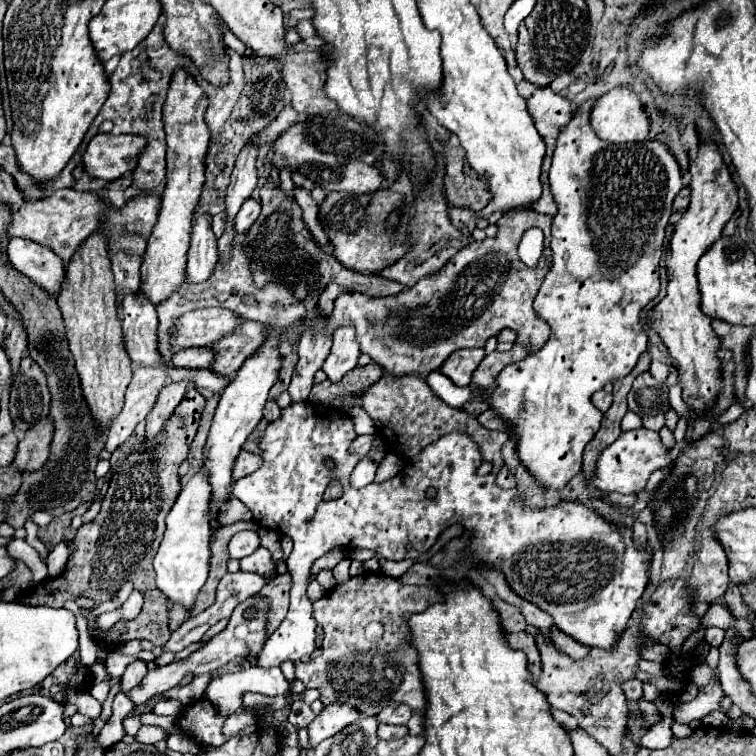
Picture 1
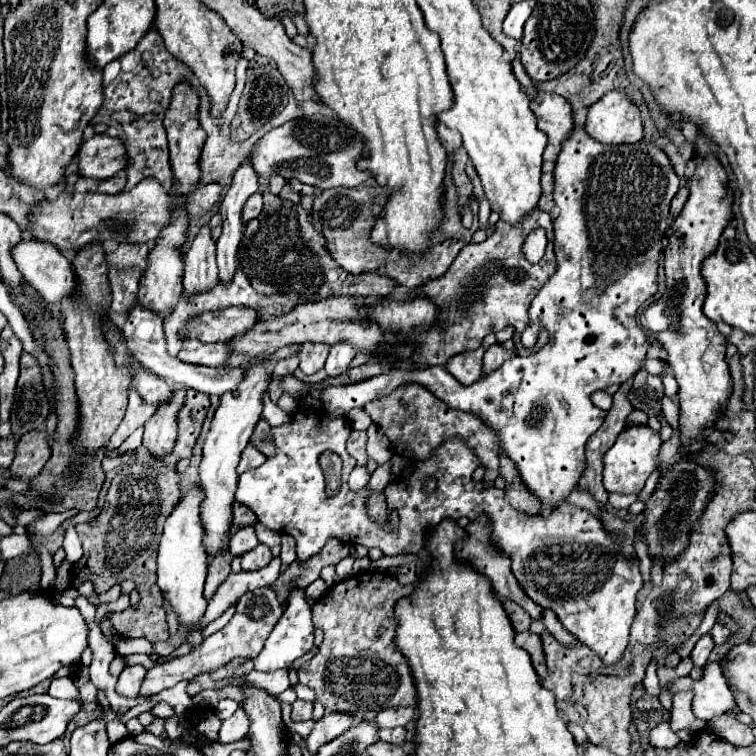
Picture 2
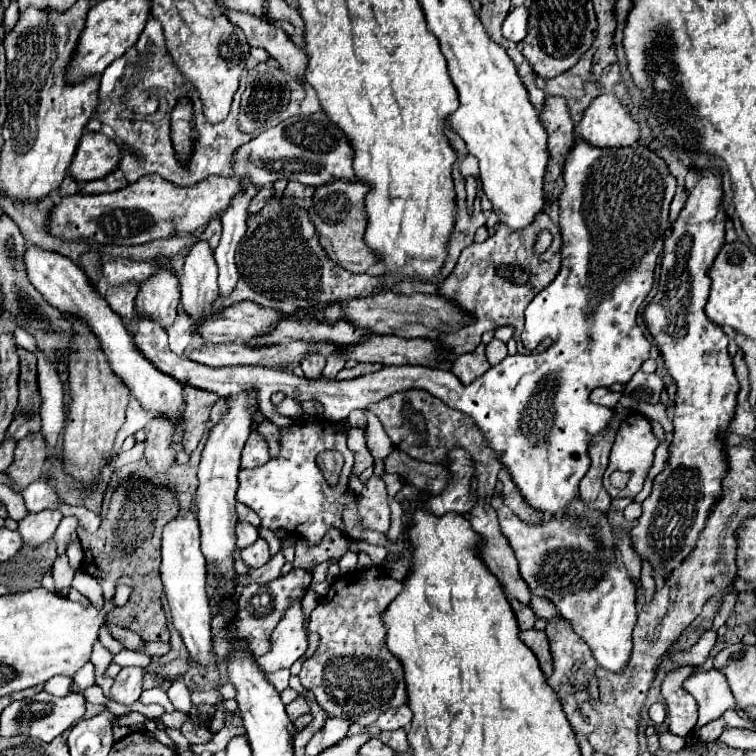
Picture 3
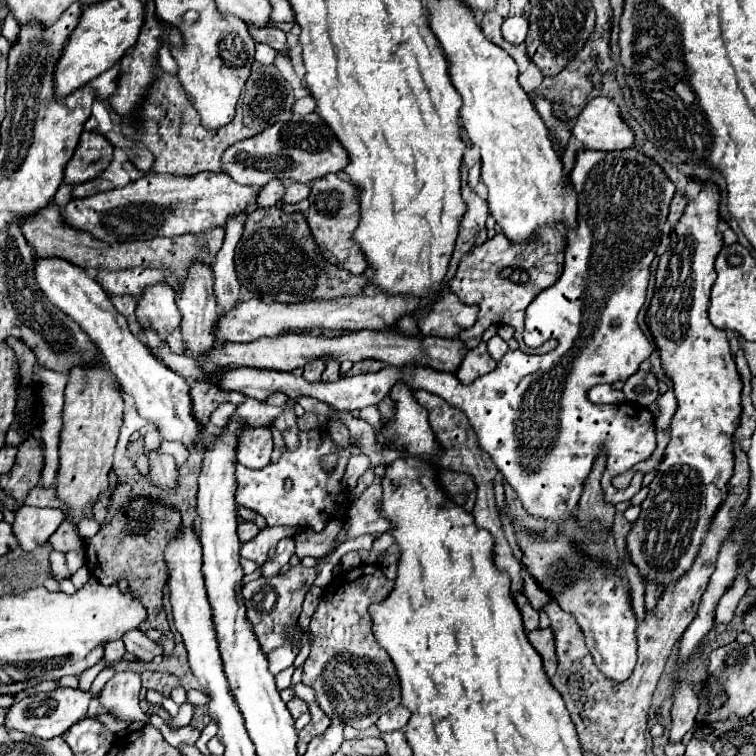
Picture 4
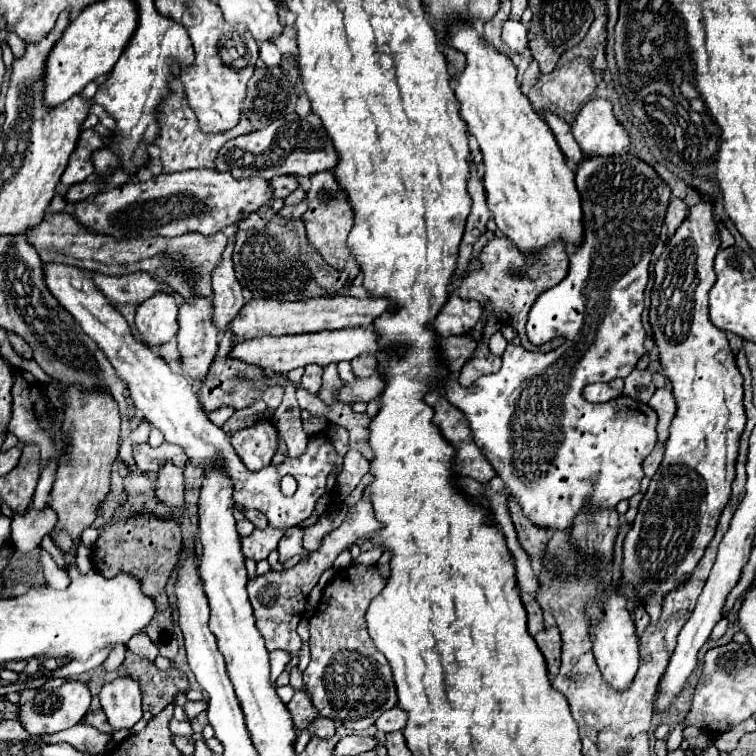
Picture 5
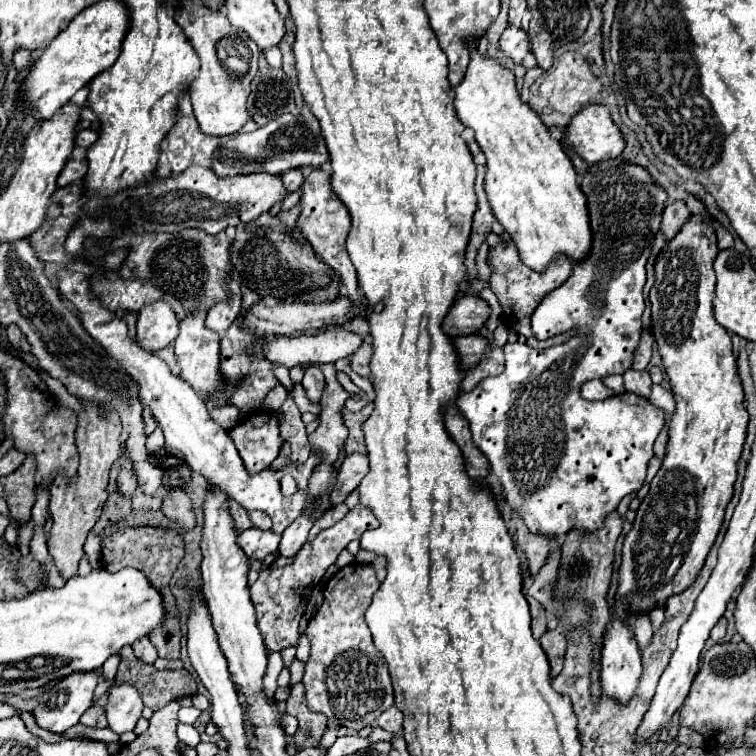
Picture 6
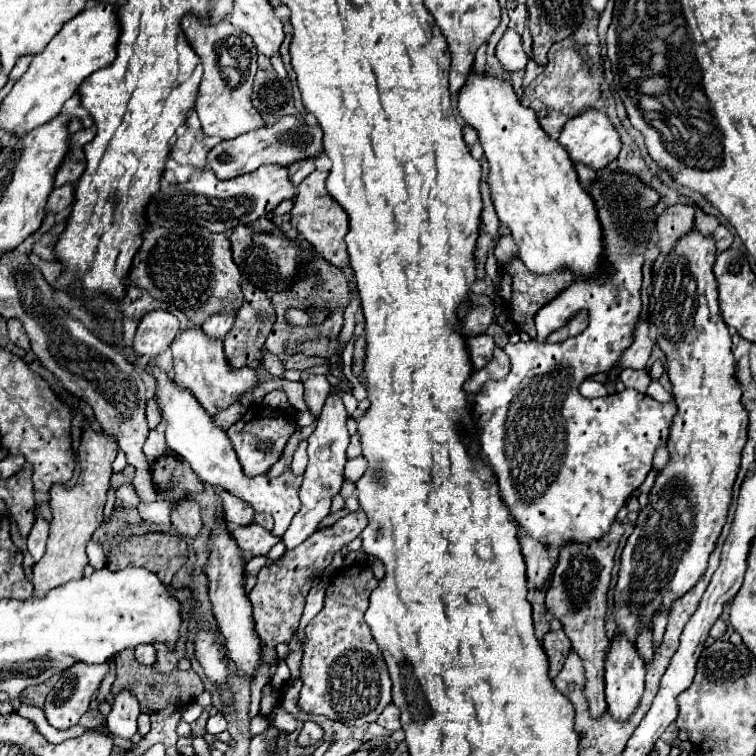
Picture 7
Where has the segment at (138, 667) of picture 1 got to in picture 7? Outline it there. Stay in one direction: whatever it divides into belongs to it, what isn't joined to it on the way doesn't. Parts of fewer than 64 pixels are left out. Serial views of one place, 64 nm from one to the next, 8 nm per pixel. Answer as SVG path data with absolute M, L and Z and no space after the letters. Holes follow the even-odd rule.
M122 690L114 696L112 710L106 716L106 726L114 736L130 740L136 734L136 720L140 716L140 702L130 690Z

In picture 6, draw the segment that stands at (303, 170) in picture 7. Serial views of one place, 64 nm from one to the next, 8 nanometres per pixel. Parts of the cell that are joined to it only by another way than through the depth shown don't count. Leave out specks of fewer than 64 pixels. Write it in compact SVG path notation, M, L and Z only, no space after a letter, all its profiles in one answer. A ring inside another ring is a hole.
M288 170L288 172L282 174L280 178L282 178L282 184L284 184L284 188L286 188L288 192L298 190L298 188L302 186L302 182L304 182L304 178L302 178L302 170Z

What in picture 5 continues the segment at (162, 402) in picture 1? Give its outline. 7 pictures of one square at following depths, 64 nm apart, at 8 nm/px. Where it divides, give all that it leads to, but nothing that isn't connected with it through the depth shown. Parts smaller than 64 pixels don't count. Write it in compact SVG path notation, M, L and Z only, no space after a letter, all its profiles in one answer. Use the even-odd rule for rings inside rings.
M164 462L156 472L156 496L168 506L184 506L184 476L182 468Z

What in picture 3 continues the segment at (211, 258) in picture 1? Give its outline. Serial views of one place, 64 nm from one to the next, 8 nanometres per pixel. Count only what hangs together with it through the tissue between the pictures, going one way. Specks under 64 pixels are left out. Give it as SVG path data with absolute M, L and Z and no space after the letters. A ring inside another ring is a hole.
M198 240L186 254L184 268L180 272L182 306L196 318L194 328L208 316L212 302L218 296L218 266L214 250L206 240Z

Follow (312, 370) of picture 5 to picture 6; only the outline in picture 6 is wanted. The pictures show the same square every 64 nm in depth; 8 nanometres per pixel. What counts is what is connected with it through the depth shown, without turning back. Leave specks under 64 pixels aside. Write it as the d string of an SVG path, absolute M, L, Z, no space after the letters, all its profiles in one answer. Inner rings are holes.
M308 366L306 372L304 372L304 380L302 380L302 386L308 394L308 398L312 402L318 402L320 400L320 394L324 390L324 376L320 372L318 366Z

